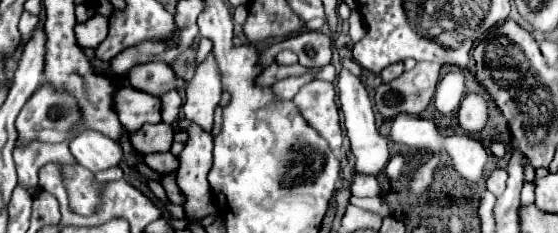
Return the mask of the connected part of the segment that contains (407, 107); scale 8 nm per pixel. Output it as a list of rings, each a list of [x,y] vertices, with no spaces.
[[[417,63],[411,71],[391,83],[375,87],[375,107],[383,121],[391,121],[399,113],[421,115],[435,95],[439,83],[437,63]]]

